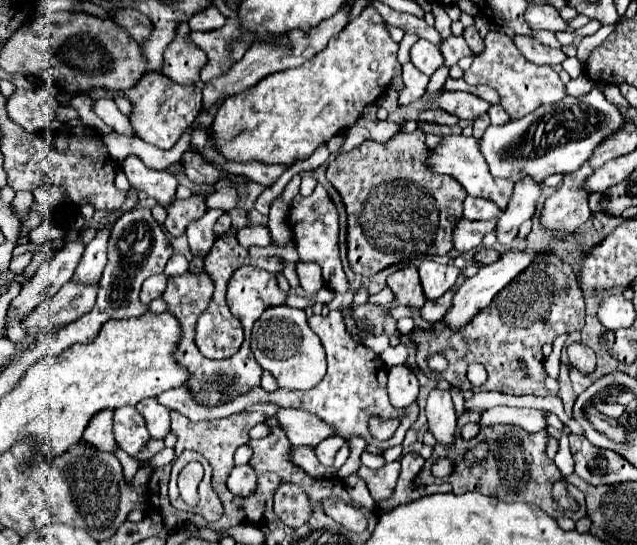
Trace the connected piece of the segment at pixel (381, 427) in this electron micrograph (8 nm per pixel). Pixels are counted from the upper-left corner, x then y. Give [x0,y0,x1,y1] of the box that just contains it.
[369,416,400,441]

